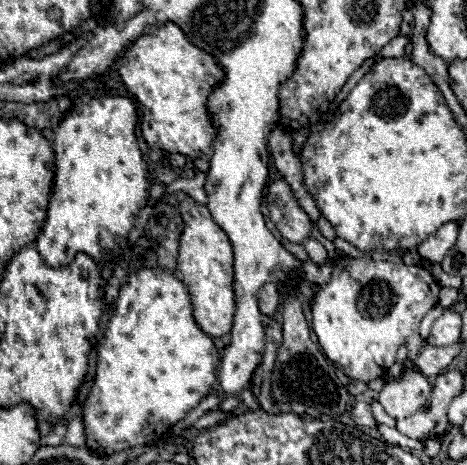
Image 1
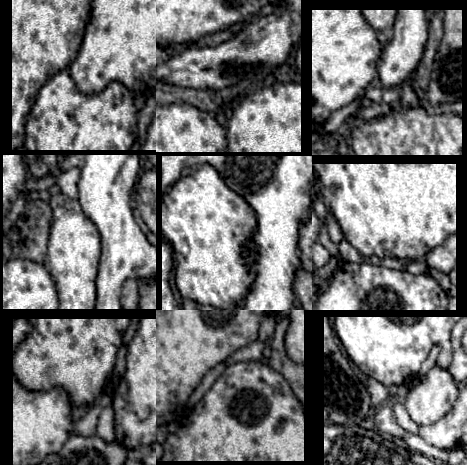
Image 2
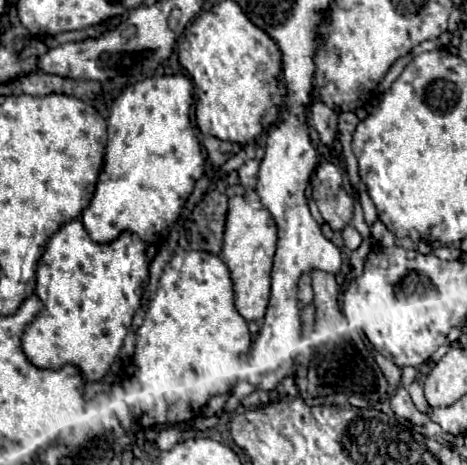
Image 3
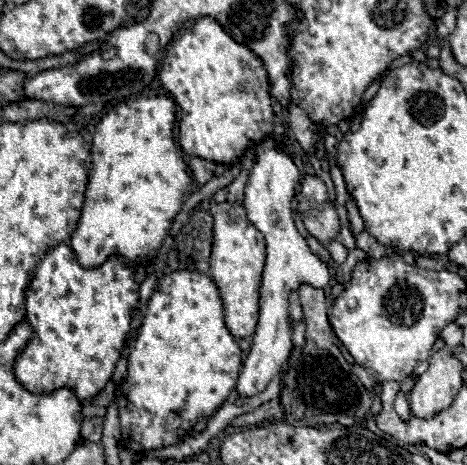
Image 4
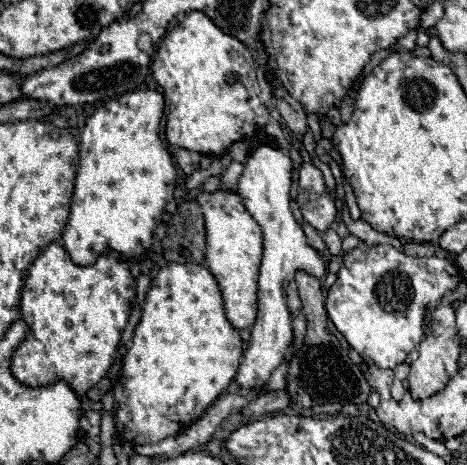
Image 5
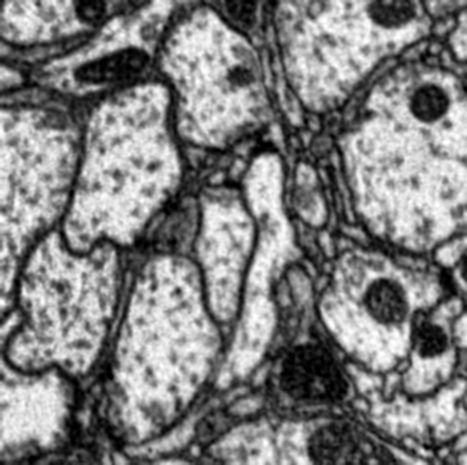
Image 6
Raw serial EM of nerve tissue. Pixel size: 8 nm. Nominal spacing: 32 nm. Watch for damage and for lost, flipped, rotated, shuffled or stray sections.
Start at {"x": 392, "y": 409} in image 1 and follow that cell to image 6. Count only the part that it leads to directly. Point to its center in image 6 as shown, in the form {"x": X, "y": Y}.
{"x": 432, "y": 361}

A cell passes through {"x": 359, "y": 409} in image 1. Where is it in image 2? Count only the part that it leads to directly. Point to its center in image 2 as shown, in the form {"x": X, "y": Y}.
{"x": 385, "y": 420}

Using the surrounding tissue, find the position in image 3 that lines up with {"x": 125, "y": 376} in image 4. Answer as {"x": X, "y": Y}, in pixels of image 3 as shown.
{"x": 132, "y": 353}

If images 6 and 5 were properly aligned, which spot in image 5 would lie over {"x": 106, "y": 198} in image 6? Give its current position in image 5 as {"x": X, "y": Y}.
{"x": 105, "y": 209}

